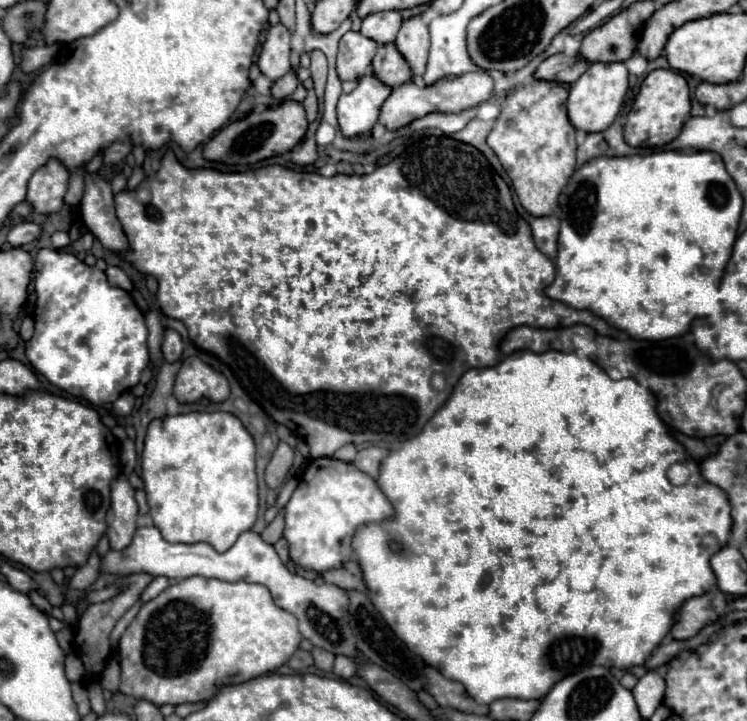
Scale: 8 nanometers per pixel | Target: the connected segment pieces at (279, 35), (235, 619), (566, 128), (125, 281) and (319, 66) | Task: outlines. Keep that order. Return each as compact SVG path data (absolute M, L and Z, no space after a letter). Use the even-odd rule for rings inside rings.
M281 23L275 27L269 27L269 31L267 31L257 65L259 65L261 73L271 81L277 81L291 71L289 39L291 39L291 35Z
M189 577L169 585L137 613L119 641L121 685L119 691L155 705L201 703L213 697L213 689L229 681L247 681L285 665L301 645L301 631L295 615L271 605L271 593L263 585L247 581L221 581L207 577ZM145 613L145 623L139 619Z
M531 81L523 89L517 89L505 97L505 107L487 137L487 145L511 177L519 203L533 217L555 213L557 199L575 171L577 145L575 129L569 123L565 109L567 95L569 87L563 83Z
M107 267L107 279L117 285L117 287L123 287L125 291L133 291L133 283L131 279L125 275L125 271L121 267Z
M313 51L311 53L311 79L315 83L315 93L319 103L323 103L323 89L325 89L325 81L327 81L327 59L321 51Z

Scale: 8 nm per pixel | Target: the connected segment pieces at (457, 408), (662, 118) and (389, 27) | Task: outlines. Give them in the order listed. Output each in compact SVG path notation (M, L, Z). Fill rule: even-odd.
M519 351L511 357L505 357L499 365L495 367L487 367L487 369L469 369L457 383L453 395L447 399L447 403L433 415L433 419L425 425L425 429L405 441L397 451L391 451L389 457L381 463L381 473L377 479L379 487L383 489L383 493L387 495L387 499L391 501L391 505L395 507L395 519L393 521L383 521L379 525L363 525L357 529L355 537L353 537L353 551L357 555L357 561L361 565L363 571L363 579L367 583L367 591L369 597L375 605L375 609L383 615L385 623L393 629L393 633L407 643L407 647L411 647L413 653L417 653L419 657L423 657L423 661L435 669L439 669L447 679L455 679L459 683L465 685L467 693L477 701L477 703L493 703L497 699L543 699L547 695L547 691L561 679L567 675L573 675L585 667L591 665L601 665L601 667L617 667L617 669L631 669L631 667L639 667L647 661L647 657L653 653L653 649L663 641L663 637L671 631L671 623L675 623L675 611L679 611L679 607L695 597L695 595L703 595L707 593L711 587L715 587L715 575L711 571L711 555L715 555L715 551L723 549L731 537L731 503L727 499L725 491L719 491L719 487L715 487L713 483L707 483L701 475L701 471L697 469L697 463L687 455L685 447L669 435L667 427L663 425L663 421L657 415L657 407L655 407L655 395L645 389L643 385L639 385L635 379L611 379L597 363L593 363L589 357L577 357L575 353L561 353L561 351L545 351L545 353L533 353L533 351ZM673 463L683 463L683 465L691 465L691 477L685 485L675 487L669 483L667 479L667 469ZM389 539L397 541L403 547L403 553L393 553L389 551Z
M655 69L651 71L645 81L641 83L641 89L635 97L635 103L627 115L627 123L623 127L623 135L627 145L631 147L665 147L671 143L687 115L691 111L691 99L689 99L689 87L683 75L671 71L671 69Z
M381 11L381 13L373 13L363 19L361 33L367 35L369 39L375 39L377 45L395 43L395 35L397 35L401 23L403 21L401 21L399 11Z

